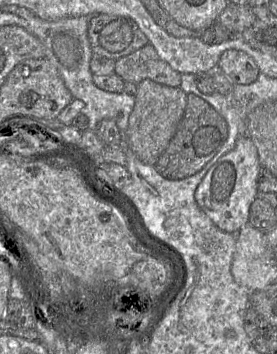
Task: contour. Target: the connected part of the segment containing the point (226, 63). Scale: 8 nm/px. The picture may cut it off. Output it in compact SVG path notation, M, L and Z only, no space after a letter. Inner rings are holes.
M226 50L219 59L217 68L224 73L234 85L253 83L260 73L255 61L240 50Z

